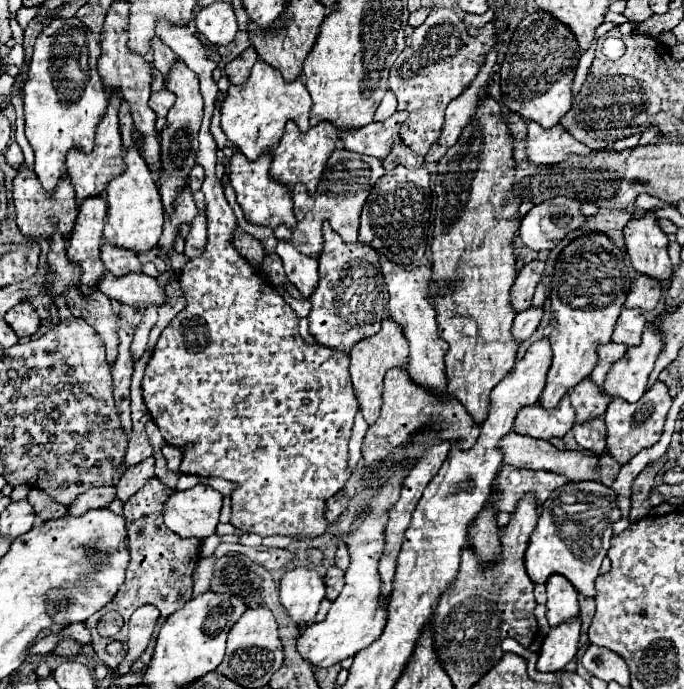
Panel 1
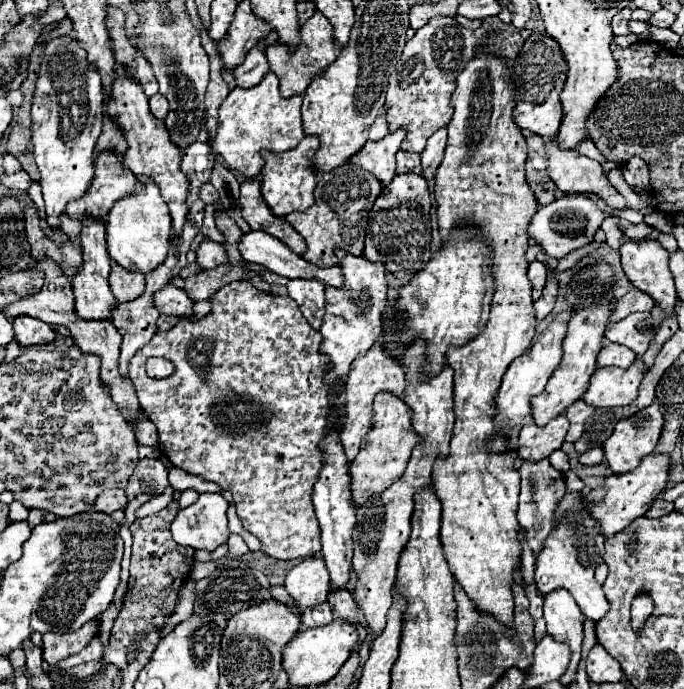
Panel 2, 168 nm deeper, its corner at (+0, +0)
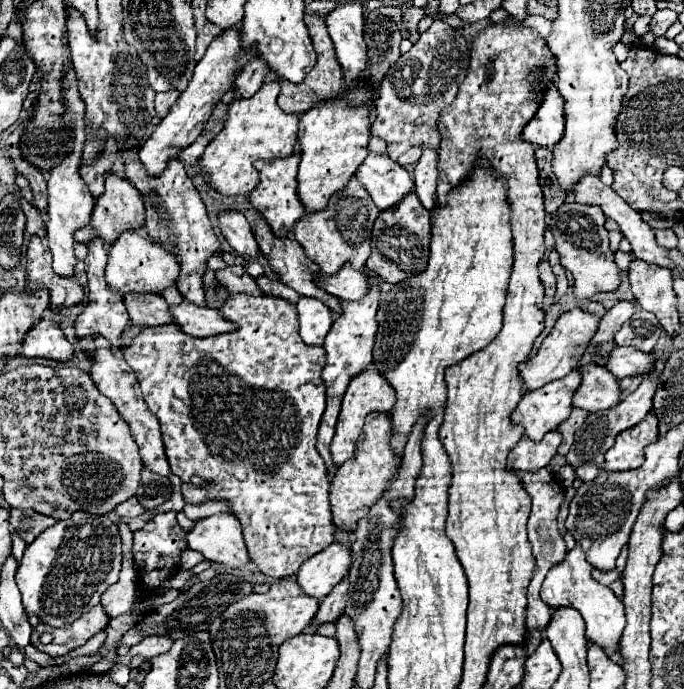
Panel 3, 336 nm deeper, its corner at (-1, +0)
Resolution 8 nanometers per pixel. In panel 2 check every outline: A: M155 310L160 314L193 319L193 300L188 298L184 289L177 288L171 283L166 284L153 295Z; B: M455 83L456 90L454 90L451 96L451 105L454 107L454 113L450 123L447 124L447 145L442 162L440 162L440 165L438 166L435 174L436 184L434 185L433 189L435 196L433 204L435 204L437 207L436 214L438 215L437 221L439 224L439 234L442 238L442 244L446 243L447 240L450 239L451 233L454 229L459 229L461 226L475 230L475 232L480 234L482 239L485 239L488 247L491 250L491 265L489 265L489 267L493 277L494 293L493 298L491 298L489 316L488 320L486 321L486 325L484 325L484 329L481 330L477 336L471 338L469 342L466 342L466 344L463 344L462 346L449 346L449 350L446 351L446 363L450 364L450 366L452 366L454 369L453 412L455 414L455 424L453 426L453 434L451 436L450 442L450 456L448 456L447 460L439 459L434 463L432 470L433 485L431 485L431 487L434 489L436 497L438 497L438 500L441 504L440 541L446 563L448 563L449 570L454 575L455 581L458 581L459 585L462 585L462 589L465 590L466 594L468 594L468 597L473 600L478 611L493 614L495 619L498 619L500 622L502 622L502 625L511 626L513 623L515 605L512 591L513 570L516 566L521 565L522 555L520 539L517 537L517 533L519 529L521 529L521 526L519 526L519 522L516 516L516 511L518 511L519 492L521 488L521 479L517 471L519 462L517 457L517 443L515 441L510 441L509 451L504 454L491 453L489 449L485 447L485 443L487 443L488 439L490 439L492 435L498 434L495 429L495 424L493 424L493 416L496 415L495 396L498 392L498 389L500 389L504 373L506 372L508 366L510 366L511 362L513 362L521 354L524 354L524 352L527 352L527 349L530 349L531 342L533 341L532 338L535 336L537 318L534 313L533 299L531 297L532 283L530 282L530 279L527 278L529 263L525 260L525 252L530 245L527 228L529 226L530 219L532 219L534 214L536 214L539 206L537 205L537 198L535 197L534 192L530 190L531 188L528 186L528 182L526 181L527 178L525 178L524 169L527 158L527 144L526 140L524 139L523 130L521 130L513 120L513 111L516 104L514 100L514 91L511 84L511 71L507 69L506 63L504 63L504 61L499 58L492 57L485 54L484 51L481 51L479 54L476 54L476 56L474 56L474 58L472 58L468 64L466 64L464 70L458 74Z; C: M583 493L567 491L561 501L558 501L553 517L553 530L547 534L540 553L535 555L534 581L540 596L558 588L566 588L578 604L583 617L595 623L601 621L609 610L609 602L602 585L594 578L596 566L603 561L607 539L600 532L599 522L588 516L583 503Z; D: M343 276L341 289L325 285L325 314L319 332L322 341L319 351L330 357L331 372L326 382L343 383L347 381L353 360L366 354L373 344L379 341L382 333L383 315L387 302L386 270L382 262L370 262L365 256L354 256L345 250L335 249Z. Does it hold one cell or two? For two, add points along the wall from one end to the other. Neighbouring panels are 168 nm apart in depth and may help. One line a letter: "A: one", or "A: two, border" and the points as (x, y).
A: one
B: one
C: one
D: one

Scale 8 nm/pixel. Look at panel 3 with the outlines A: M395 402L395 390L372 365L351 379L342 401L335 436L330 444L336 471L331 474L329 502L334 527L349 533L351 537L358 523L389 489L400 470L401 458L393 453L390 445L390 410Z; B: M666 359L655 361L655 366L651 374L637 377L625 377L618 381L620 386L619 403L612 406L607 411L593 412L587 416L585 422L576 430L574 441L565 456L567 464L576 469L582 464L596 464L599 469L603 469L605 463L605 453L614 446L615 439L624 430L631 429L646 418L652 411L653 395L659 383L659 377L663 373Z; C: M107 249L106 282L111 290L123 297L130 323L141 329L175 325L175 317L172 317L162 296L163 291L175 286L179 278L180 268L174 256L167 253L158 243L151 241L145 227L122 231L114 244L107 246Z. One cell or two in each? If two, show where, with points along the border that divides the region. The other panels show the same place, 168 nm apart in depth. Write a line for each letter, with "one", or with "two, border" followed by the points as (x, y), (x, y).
A: two, border (389, 413), (372, 412), (365, 418), (355, 443), (355, 451), (348, 459), (336, 467)
B: two, border (643, 376), (638, 386), (619, 401)
C: two, border (161, 295), (157, 293), (130, 292), (123, 297)

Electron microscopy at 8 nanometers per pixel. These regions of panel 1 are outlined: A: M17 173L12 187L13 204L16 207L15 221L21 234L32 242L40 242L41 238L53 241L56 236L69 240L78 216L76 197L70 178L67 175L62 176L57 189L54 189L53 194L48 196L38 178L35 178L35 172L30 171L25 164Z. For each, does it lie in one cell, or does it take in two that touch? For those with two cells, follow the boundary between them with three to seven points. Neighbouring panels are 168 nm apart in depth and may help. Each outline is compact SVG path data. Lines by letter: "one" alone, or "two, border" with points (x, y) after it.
A: one

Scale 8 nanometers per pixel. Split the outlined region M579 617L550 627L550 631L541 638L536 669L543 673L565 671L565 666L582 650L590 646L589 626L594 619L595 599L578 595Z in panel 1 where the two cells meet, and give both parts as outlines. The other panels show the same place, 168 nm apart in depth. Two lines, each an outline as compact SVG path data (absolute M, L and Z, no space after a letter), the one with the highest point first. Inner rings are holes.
M578 595L579 601L579 621L581 621L581 638L579 640L579 649L585 650L587 646L590 646L590 640L588 637L589 626L594 619L595 613L595 599L590 599Z
M579 617L573 621L563 622L559 626L550 627L550 631L541 638L536 669L543 673L565 671L565 666L574 657L579 656L579 640L581 638L581 621Z

